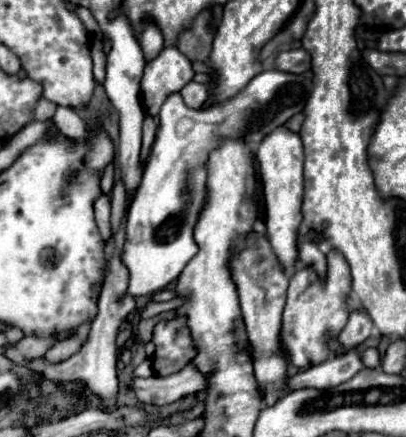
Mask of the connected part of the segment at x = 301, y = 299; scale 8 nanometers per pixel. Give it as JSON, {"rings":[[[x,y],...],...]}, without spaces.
{"rings":[[[331,250],[327,254],[325,280],[321,280],[311,266],[307,266],[305,270],[297,270],[293,274],[289,282],[287,304],[283,310],[283,330],[281,330],[283,348],[287,348],[291,364],[295,364],[297,368],[307,368],[331,358],[331,352],[325,342],[327,336],[337,336],[345,328],[347,318],[351,314],[347,306],[349,294],[351,294],[351,270],[339,250]]]}

